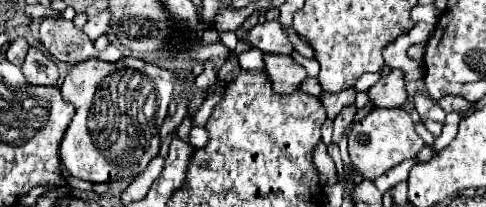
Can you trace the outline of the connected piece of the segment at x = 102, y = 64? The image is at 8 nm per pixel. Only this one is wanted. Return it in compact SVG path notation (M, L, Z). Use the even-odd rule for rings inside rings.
M122 57L116 63L88 59L74 65L60 91L76 107L64 141L60 141L60 163L78 179L90 183L112 183L136 177L146 169L160 149L160 127L168 115L176 79L170 71L136 57Z

